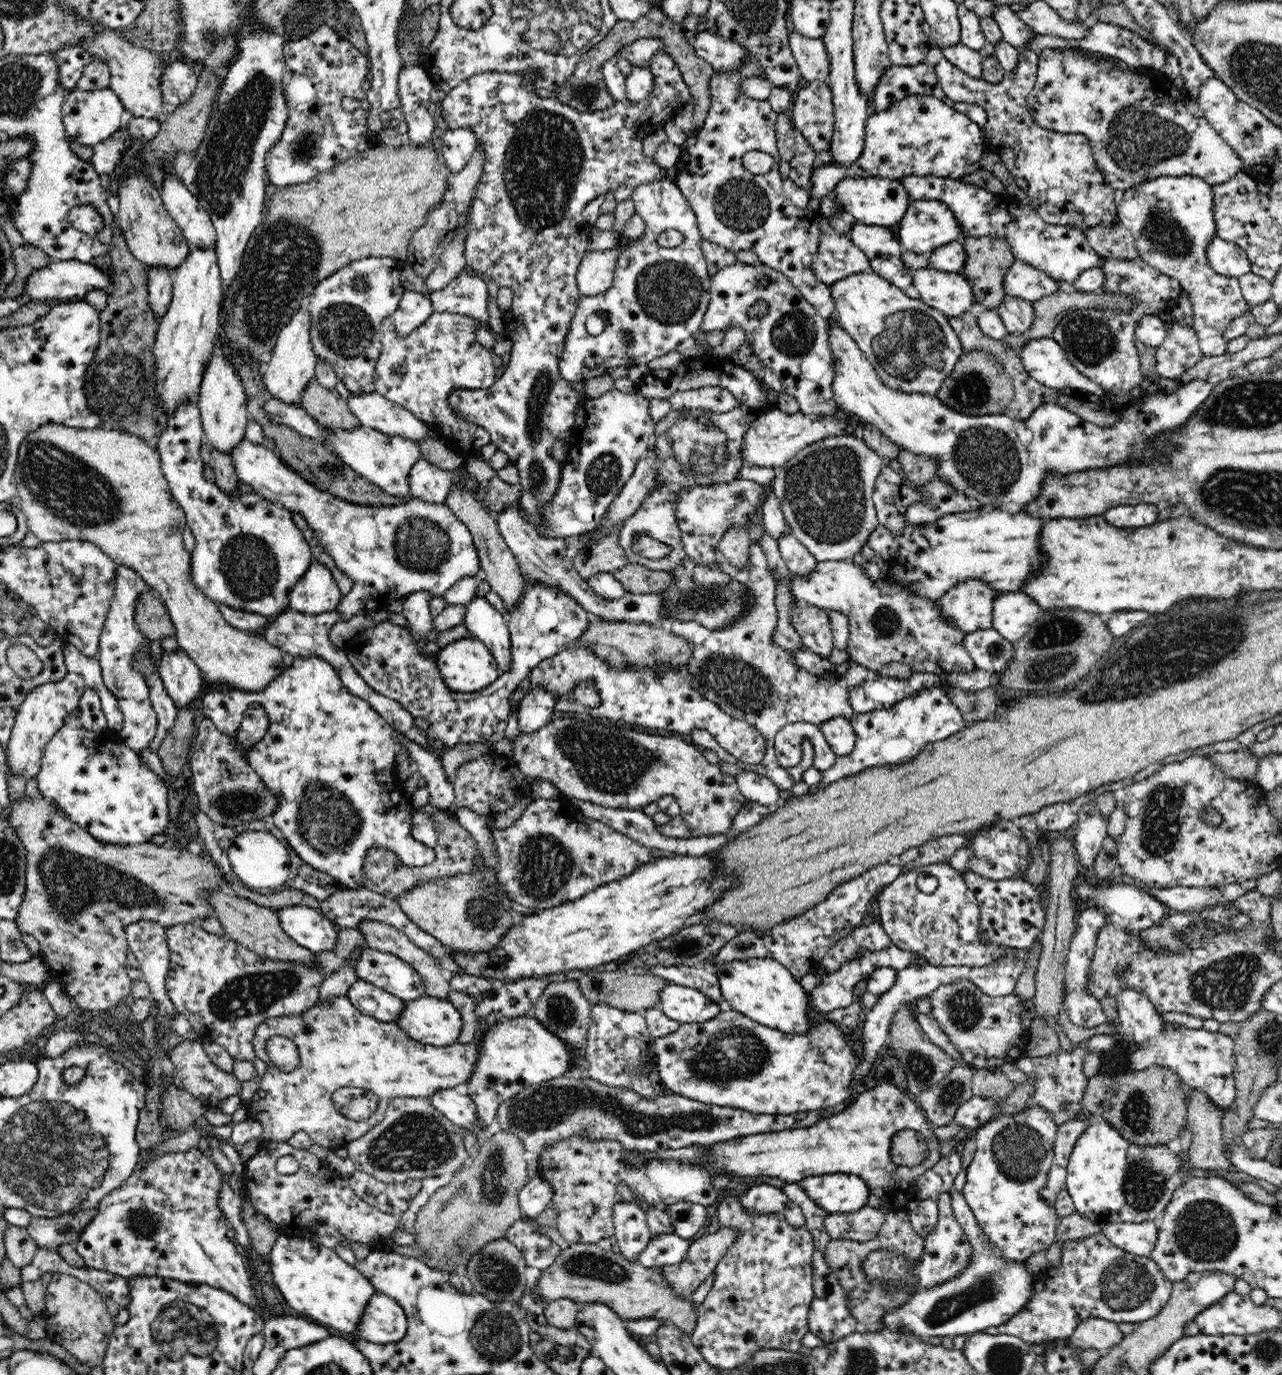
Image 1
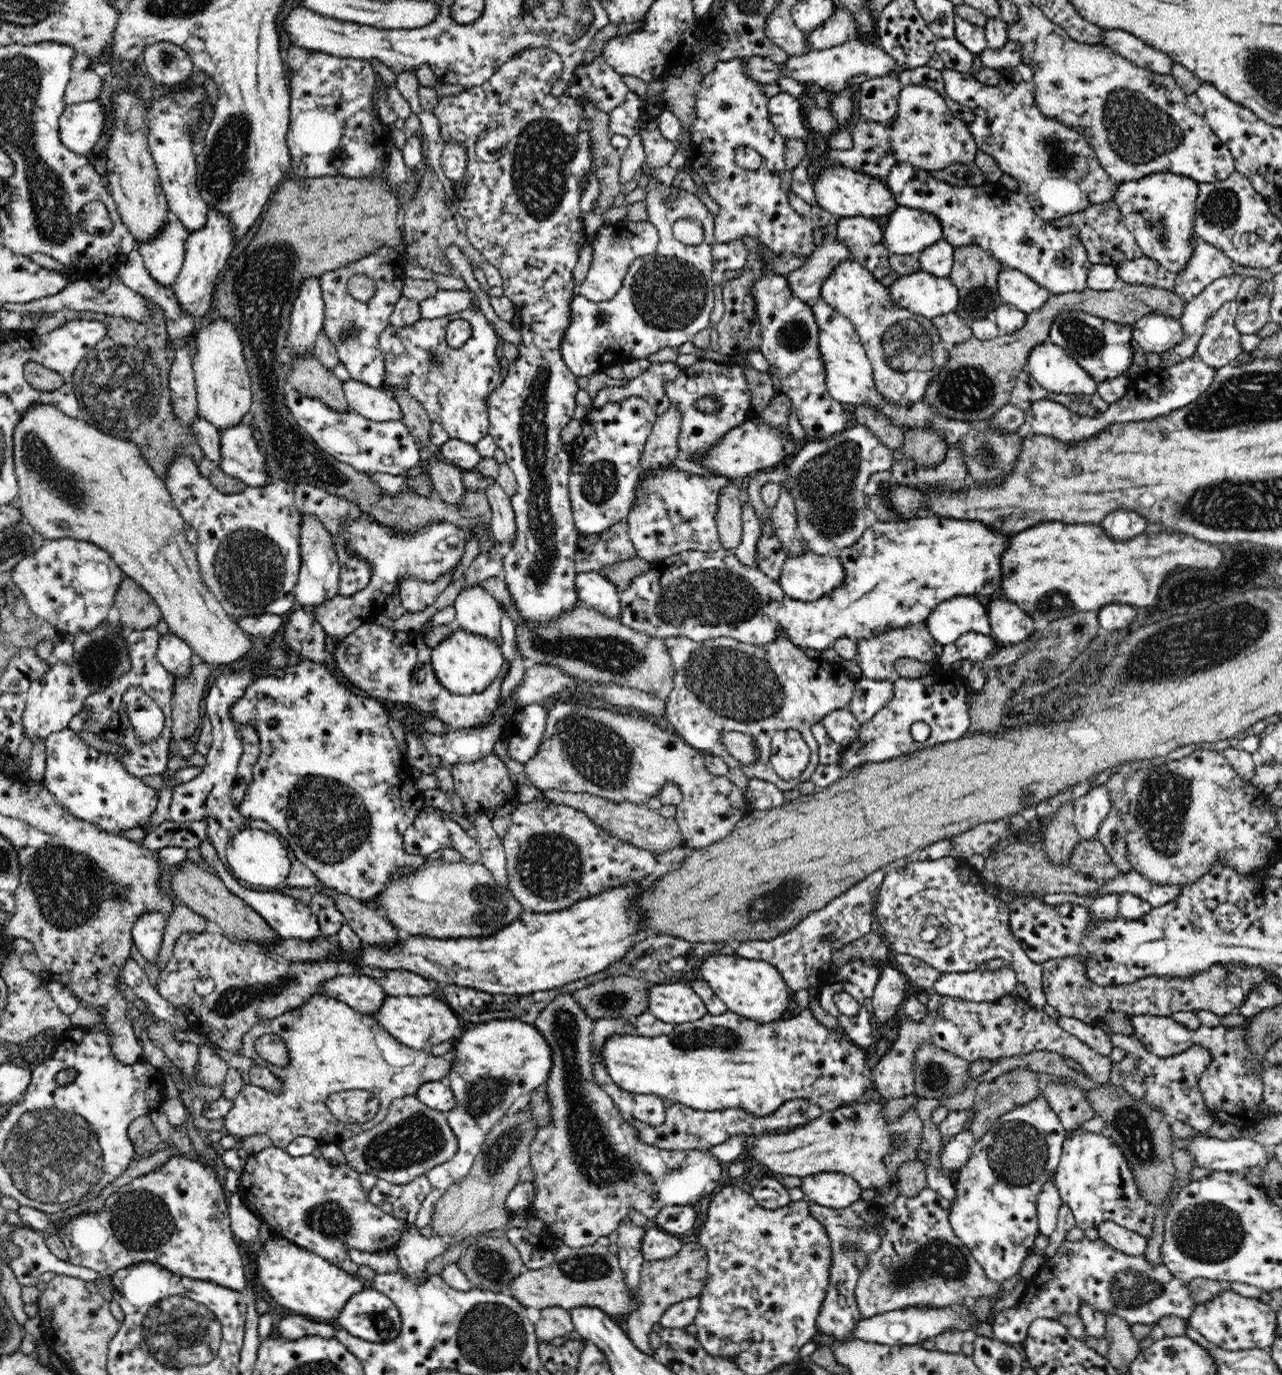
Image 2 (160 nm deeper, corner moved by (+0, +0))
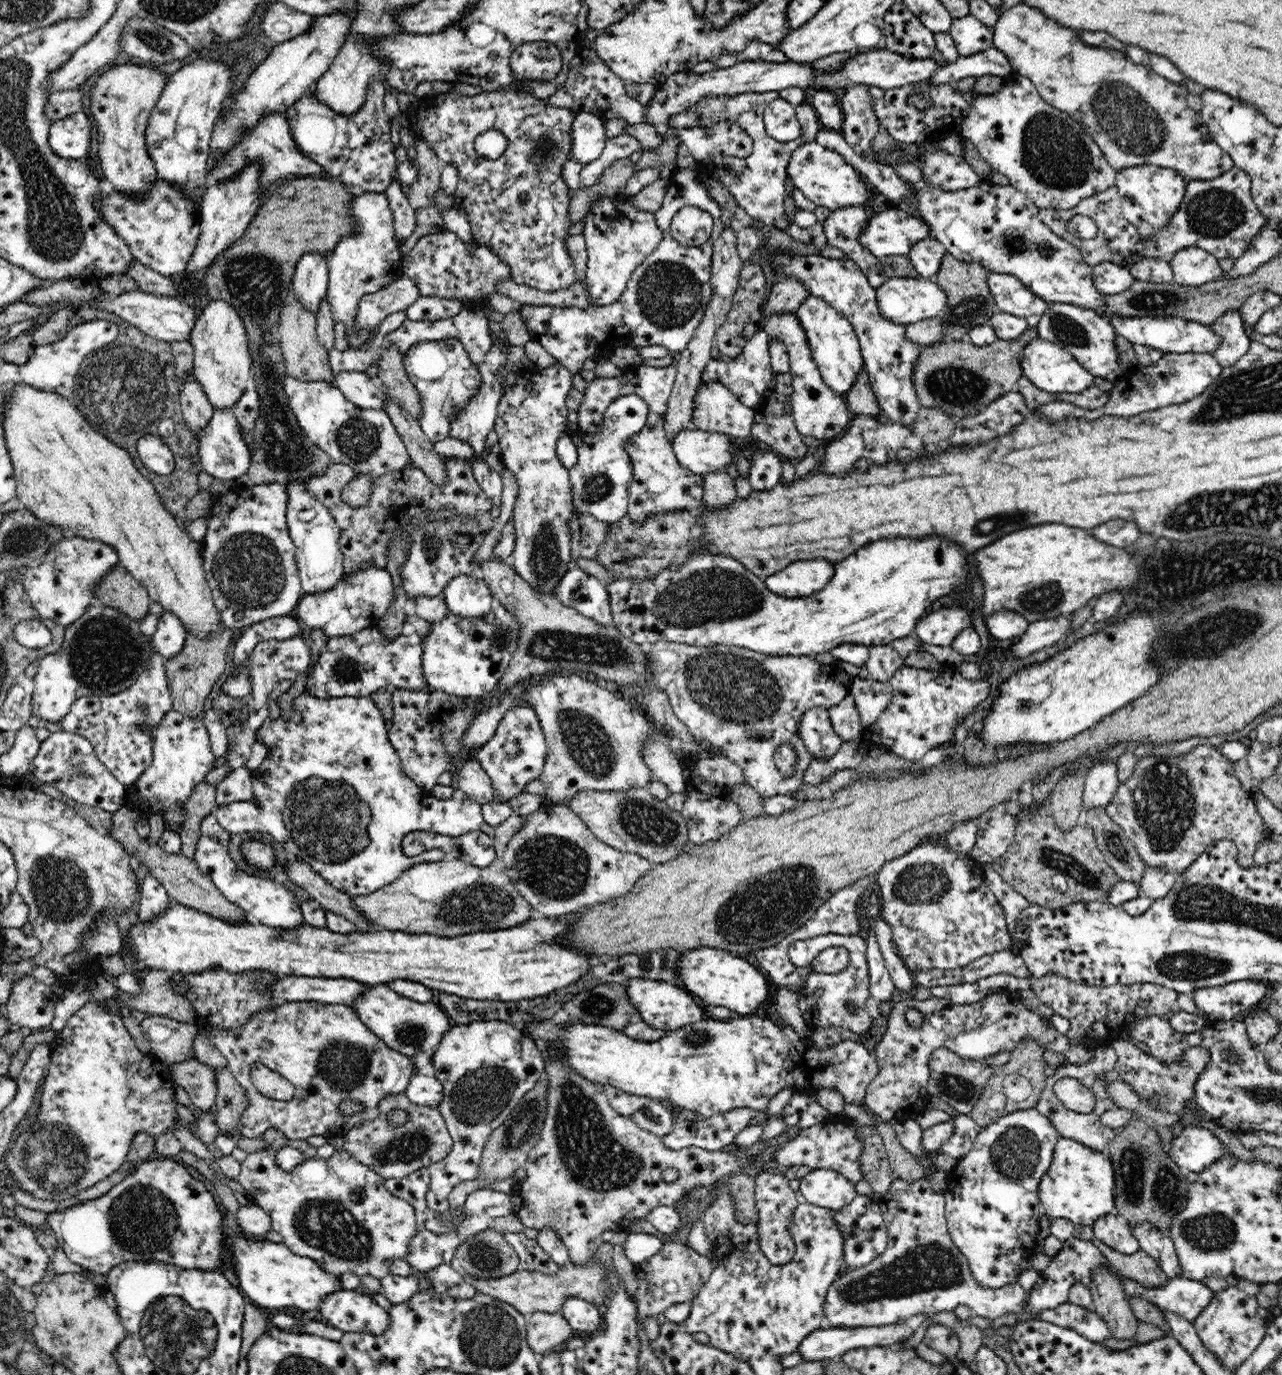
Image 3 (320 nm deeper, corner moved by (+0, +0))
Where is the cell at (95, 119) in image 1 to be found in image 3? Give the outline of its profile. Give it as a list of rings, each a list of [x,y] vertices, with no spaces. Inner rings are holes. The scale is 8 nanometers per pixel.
[[[80,110],[50,125],[49,147],[62,158],[83,161],[90,150],[92,131],[88,116]]]

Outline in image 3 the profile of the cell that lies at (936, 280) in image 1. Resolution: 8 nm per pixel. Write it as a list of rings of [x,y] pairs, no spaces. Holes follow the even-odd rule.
[[[920,276],[916,278],[890,278],[875,291],[877,305],[883,317],[904,325],[934,318],[947,305],[946,293],[935,283],[933,278]]]

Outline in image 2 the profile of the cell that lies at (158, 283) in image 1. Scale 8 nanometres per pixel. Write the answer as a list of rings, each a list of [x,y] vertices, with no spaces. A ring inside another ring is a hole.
[[[170,214],[170,220],[163,226],[161,233],[137,245],[144,265],[150,276],[158,283],[172,287],[180,274],[184,262],[184,248],[188,240],[188,229],[180,224],[180,220]]]

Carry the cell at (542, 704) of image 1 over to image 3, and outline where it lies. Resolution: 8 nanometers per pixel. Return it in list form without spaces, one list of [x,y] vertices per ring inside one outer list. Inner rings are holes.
[[[527,705],[507,710],[497,724],[492,738],[472,755],[491,778],[495,802],[509,802],[512,796],[522,794],[526,784],[539,778],[546,756],[545,734],[535,710]]]

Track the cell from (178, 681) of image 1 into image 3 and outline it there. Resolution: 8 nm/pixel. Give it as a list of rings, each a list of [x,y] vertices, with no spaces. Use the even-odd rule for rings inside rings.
[[[165,610],[157,620],[157,627],[152,636],[152,645],[164,659],[172,658],[184,646],[187,635],[186,627],[180,618],[169,610]]]

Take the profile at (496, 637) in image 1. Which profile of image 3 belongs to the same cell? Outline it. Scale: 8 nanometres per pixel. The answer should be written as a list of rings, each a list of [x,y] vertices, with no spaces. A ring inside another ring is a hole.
[[[478,574],[455,576],[444,587],[443,593],[449,612],[463,618],[482,618],[493,605],[491,590]]]

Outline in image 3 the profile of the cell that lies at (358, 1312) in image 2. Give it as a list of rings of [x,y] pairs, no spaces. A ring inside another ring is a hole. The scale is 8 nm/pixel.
[[[340,1289],[328,1294],[320,1304],[319,1319],[345,1334],[350,1332],[382,1336],[392,1321],[382,1307],[374,1303],[372,1294],[358,1294]]]

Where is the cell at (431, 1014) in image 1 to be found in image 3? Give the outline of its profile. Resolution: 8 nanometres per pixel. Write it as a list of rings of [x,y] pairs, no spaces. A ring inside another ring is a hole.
[[[371,985],[356,997],[351,1007],[380,1040],[411,1058],[418,1053],[434,1053],[444,1033],[451,1027],[446,1018],[447,1014],[435,1000],[424,1003],[414,1002],[390,989],[388,985]]]

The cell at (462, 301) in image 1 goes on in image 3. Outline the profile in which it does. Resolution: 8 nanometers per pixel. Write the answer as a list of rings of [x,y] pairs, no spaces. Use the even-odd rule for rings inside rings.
[[[420,295],[405,312],[408,320],[435,321],[456,316],[463,308],[463,302],[453,298]]]

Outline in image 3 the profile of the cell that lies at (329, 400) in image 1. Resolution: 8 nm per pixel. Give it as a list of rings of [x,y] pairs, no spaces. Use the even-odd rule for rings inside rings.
[[[291,298],[282,307],[279,325],[276,328],[277,338],[282,350],[285,372],[301,382],[328,382],[335,384],[337,372],[332,371],[328,351],[320,345],[316,332],[316,314],[304,309],[302,303]]]

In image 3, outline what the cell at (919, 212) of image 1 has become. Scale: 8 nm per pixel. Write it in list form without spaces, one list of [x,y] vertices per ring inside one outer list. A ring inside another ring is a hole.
[[[892,206],[869,217],[859,234],[859,243],[882,258],[908,255],[915,242],[929,236],[928,225],[914,211]]]

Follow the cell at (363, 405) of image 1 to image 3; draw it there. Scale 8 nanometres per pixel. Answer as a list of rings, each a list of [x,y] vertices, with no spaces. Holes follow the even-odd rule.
[[[362,371],[337,372],[335,385],[345,394],[345,398],[361,410],[384,410],[386,393],[373,378]]]

